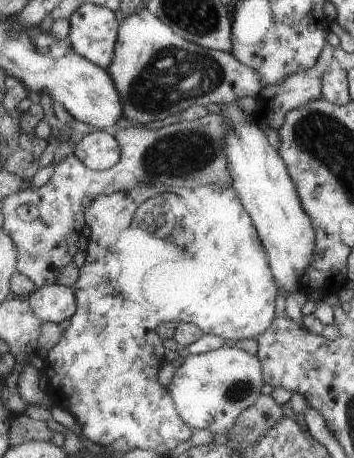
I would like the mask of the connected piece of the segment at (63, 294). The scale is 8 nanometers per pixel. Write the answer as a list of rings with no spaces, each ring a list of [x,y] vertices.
[[[59,282],[41,287],[29,300],[34,313],[45,323],[61,324],[78,311],[75,289]]]

